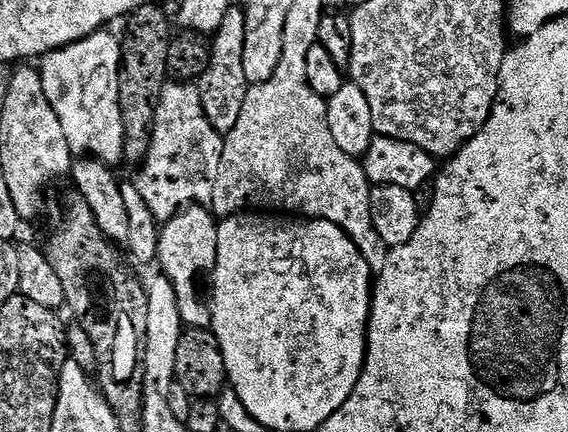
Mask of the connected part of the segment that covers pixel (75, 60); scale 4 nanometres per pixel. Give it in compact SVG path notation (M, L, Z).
M102 28L95 34L88 34L69 46L51 51L40 59L39 69L43 80L43 92L47 92L47 100L51 108L55 108L55 116L59 116L59 124L63 124L63 136L67 136L67 144L74 152L92 156L104 162L106 166L116 167L117 161L125 158L125 133L123 132L123 112L119 106L119 80L121 79L121 44L118 35L108 34Z

